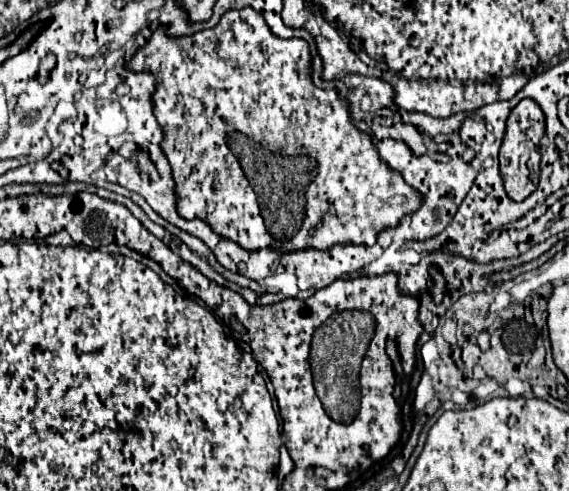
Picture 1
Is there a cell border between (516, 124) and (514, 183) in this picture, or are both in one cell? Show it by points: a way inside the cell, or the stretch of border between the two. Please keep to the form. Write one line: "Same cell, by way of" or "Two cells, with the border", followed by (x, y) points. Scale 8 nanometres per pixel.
Same cell, by way of (516, 172)

